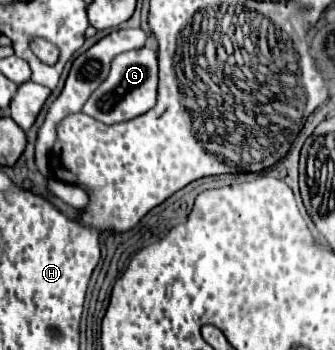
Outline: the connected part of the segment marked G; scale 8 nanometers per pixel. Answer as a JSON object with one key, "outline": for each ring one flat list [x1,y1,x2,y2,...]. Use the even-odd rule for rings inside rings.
{"outline":[[142,47,136,51,120,53,112,61,108,79,90,95,90,99,82,107,82,113,90,115,92,119,104,125,114,125,134,119,156,105,156,87,158,87,158,57,154,49]]}

